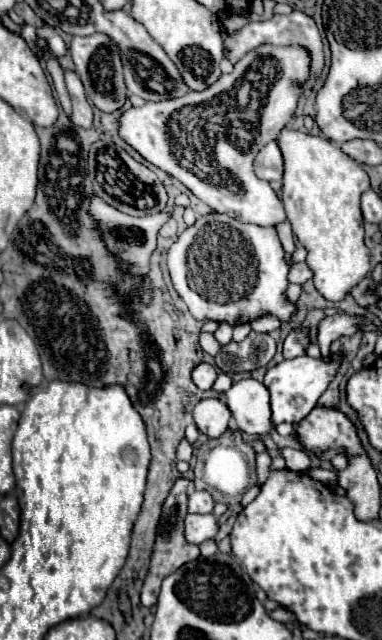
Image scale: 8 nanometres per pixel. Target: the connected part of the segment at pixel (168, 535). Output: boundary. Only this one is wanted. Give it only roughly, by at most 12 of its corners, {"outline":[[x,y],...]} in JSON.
{"outline":[[177,478],[163,504],[141,602],[157,602],[161,582],[199,546],[183,538],[189,480]]}

